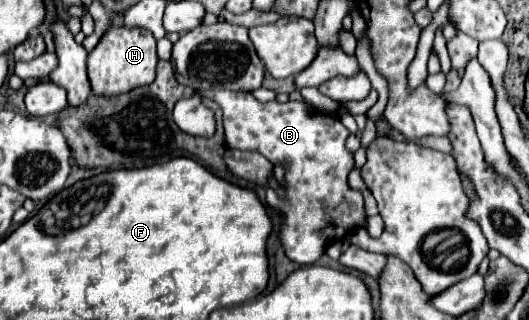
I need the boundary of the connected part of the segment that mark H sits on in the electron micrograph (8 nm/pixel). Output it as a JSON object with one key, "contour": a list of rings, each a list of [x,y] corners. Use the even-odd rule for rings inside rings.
{"contour":[[[111,20],[109,30],[103,34],[99,44],[89,52],[87,58],[87,74],[93,88],[93,94],[117,96],[121,92],[129,92],[129,88],[137,88],[141,84],[151,84],[157,66],[155,38],[145,28],[127,28],[121,20]]]}

